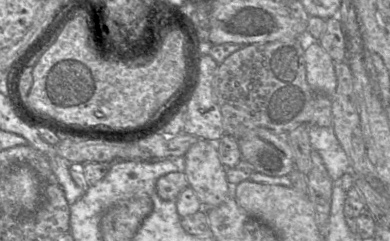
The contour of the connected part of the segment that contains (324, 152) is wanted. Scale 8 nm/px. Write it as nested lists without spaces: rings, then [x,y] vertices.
[[[309,126],[309,139],[311,147],[320,154],[332,180],[339,180],[345,173],[353,173],[332,126]]]

